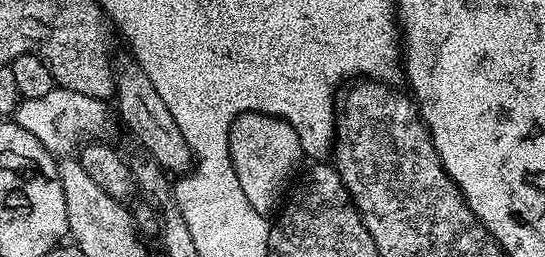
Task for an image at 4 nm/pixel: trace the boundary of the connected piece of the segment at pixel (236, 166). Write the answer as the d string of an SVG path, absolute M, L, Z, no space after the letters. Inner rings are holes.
M273 112L239 114L238 119L231 124L230 167L236 172L242 194L248 196L248 204L255 215L273 215L283 205L288 194L286 181L295 177L294 169L298 161L304 158L301 140L300 136L296 136L296 128L292 128L285 117Z

